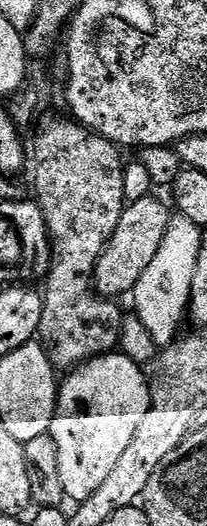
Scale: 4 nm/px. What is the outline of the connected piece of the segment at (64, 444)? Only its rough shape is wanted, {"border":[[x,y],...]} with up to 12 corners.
{"border":[[123,353],[59,384],[50,433],[64,494],[110,477],[150,379]]}

